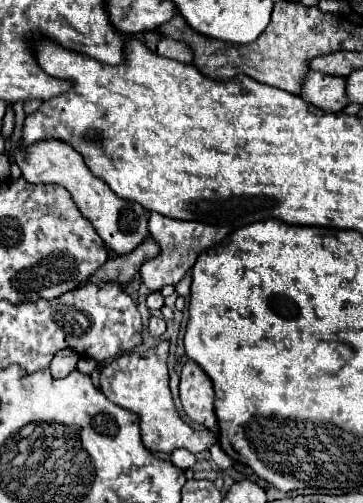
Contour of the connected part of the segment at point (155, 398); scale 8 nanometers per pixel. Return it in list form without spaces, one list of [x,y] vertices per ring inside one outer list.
[[[164,339],[155,348],[145,352],[129,352],[113,362],[109,362],[101,370],[101,392],[117,406],[127,408],[141,418],[141,436],[143,444],[151,452],[159,454],[171,454],[177,448],[185,448],[193,454],[211,450],[213,444],[217,444],[217,436],[213,430],[209,432],[195,432],[189,424],[185,424],[173,404],[171,392],[169,392],[169,374],[167,374],[167,350],[169,341]]]

